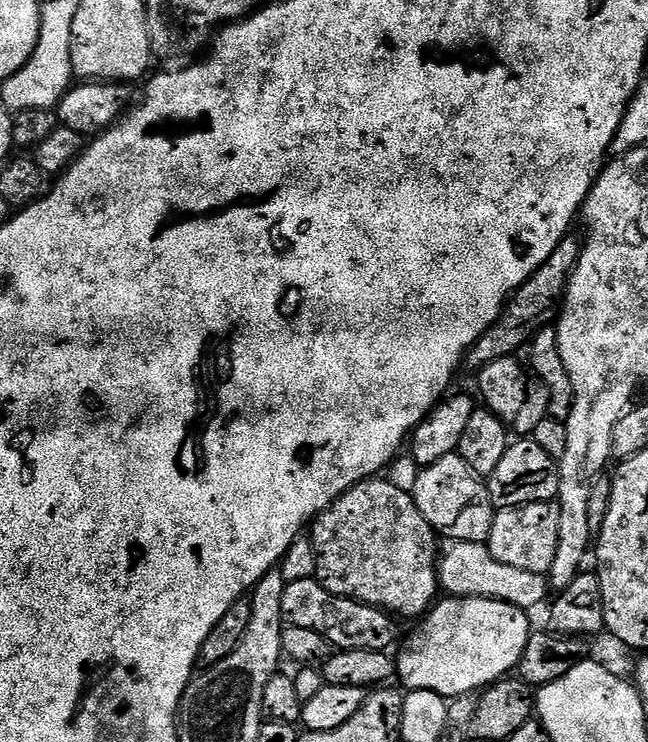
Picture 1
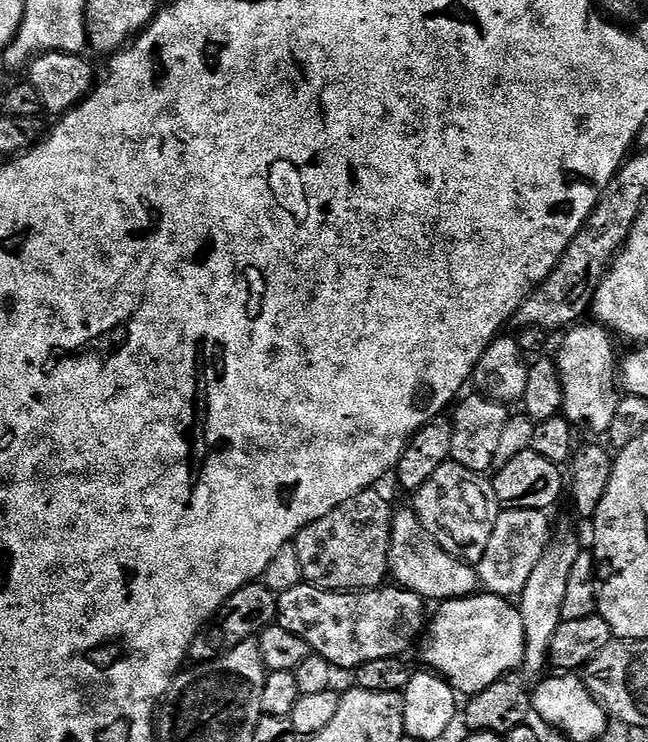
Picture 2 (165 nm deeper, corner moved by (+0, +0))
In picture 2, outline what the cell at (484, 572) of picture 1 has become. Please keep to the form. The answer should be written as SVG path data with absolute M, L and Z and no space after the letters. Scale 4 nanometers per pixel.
M411 507L392 513L388 571L399 587L418 593L426 602L462 599L473 595L480 588L480 578L476 575L475 567L446 554L446 550L442 550L442 546L438 546L438 542L426 534L422 522Z

